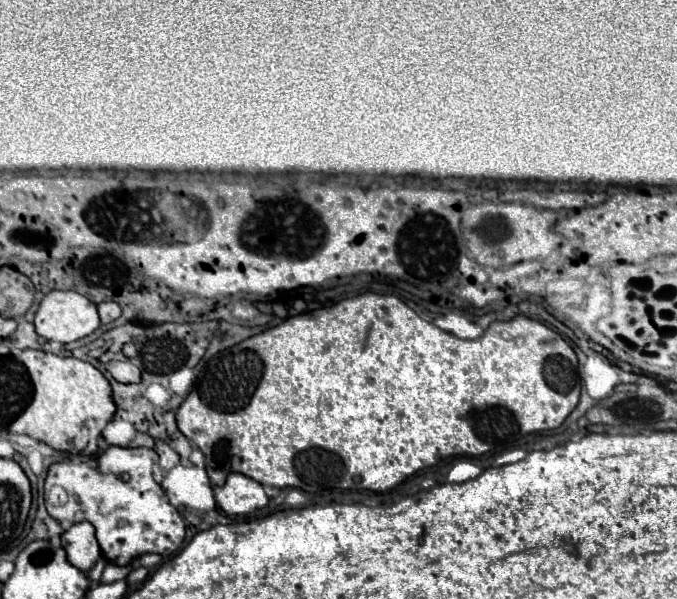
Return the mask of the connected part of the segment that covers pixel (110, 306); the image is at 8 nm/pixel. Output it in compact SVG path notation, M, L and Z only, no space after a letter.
M100 302L98 304L98 314L100 314L102 324L108 324L108 322L114 322L122 314L122 310L116 302Z

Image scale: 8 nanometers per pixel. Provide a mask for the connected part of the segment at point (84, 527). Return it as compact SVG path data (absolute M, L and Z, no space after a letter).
M78 522L66 530L62 534L62 548L66 550L68 562L82 572L88 572L102 556L94 536L94 526L90 522Z

